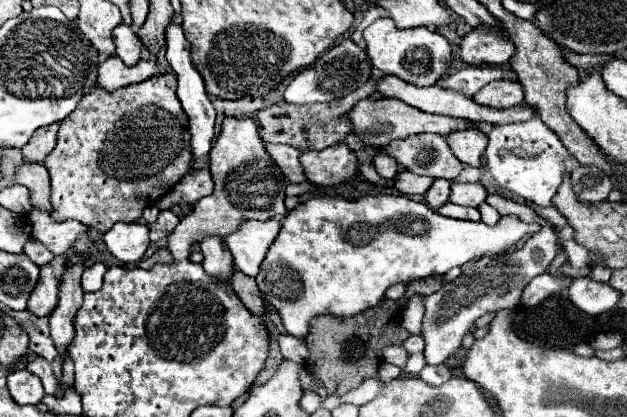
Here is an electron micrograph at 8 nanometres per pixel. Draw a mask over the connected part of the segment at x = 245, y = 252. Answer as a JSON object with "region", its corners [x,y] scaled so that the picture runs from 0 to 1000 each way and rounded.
{"region":[[[429,525],[429,530],[394,530],[384,535],[378,554],[362,564],[356,583],[372,612],[375,645],[384,655],[407,664],[413,655],[413,635],[423,621],[423,607],[435,573],[445,559],[445,530]]]}

